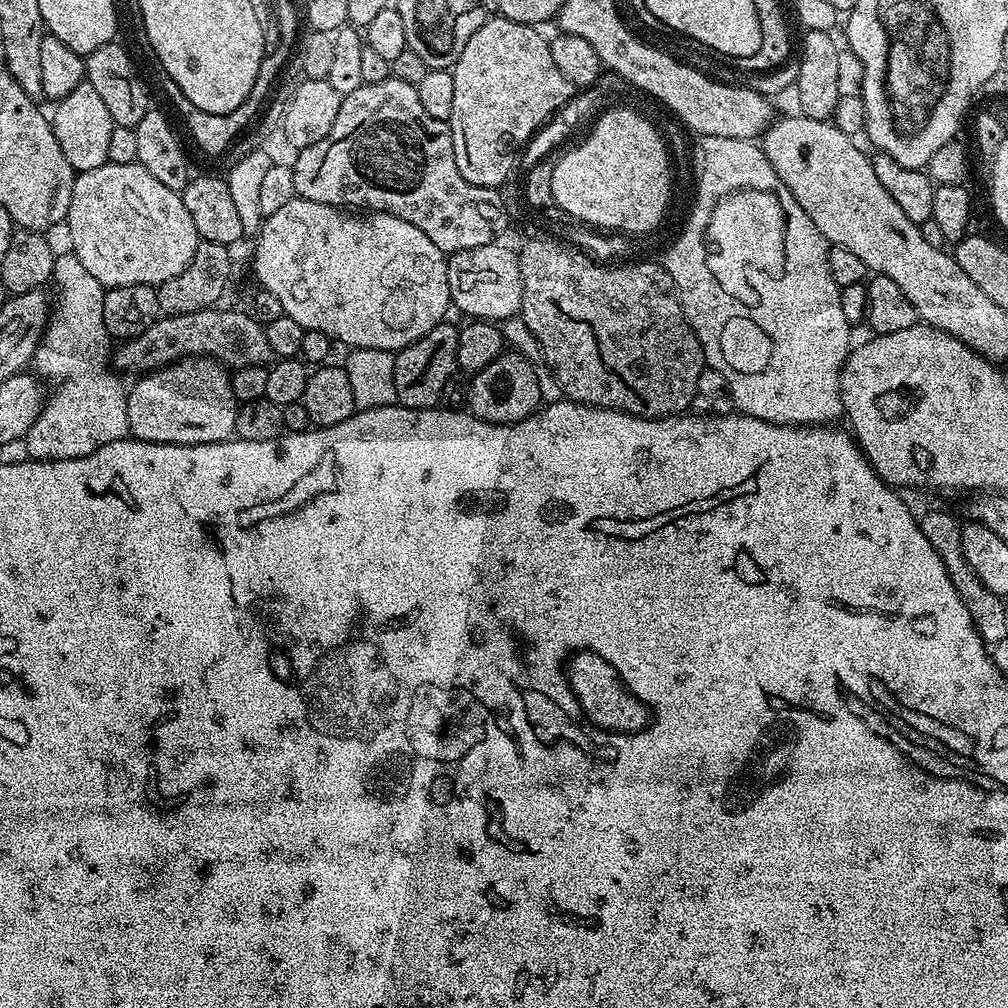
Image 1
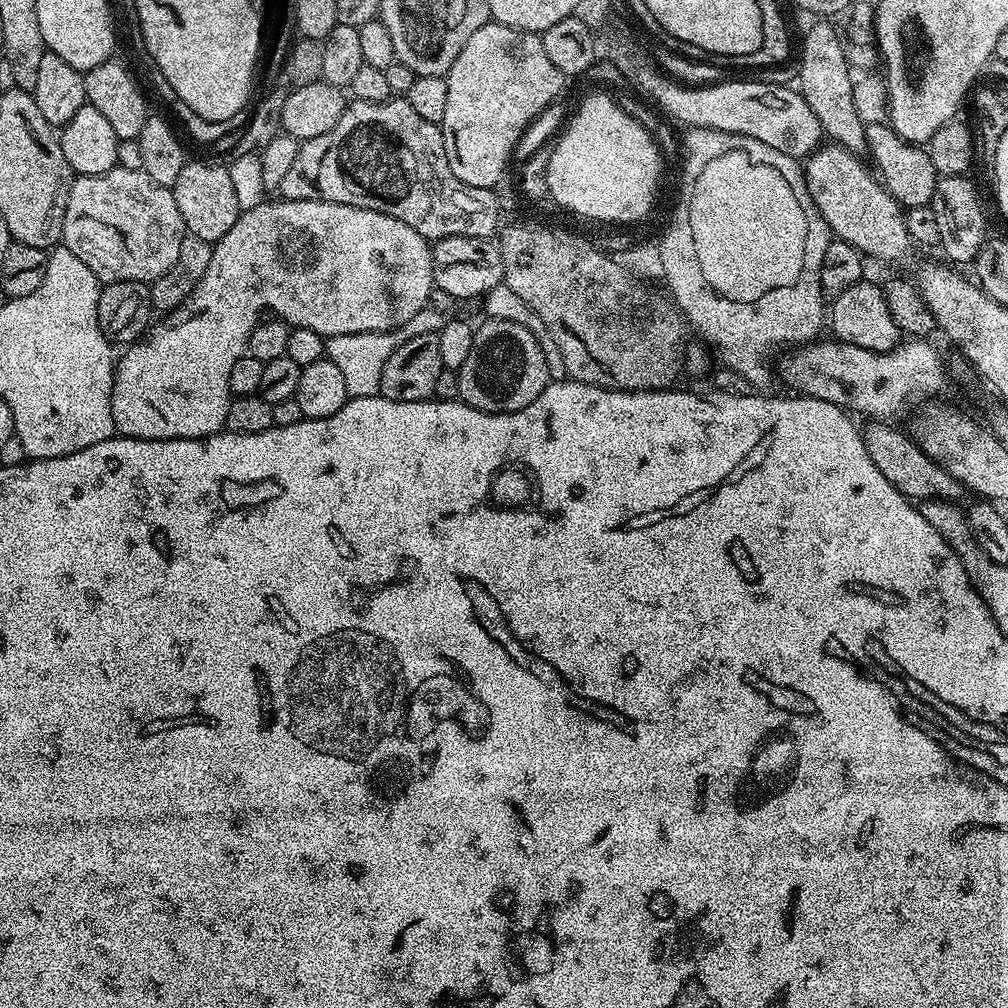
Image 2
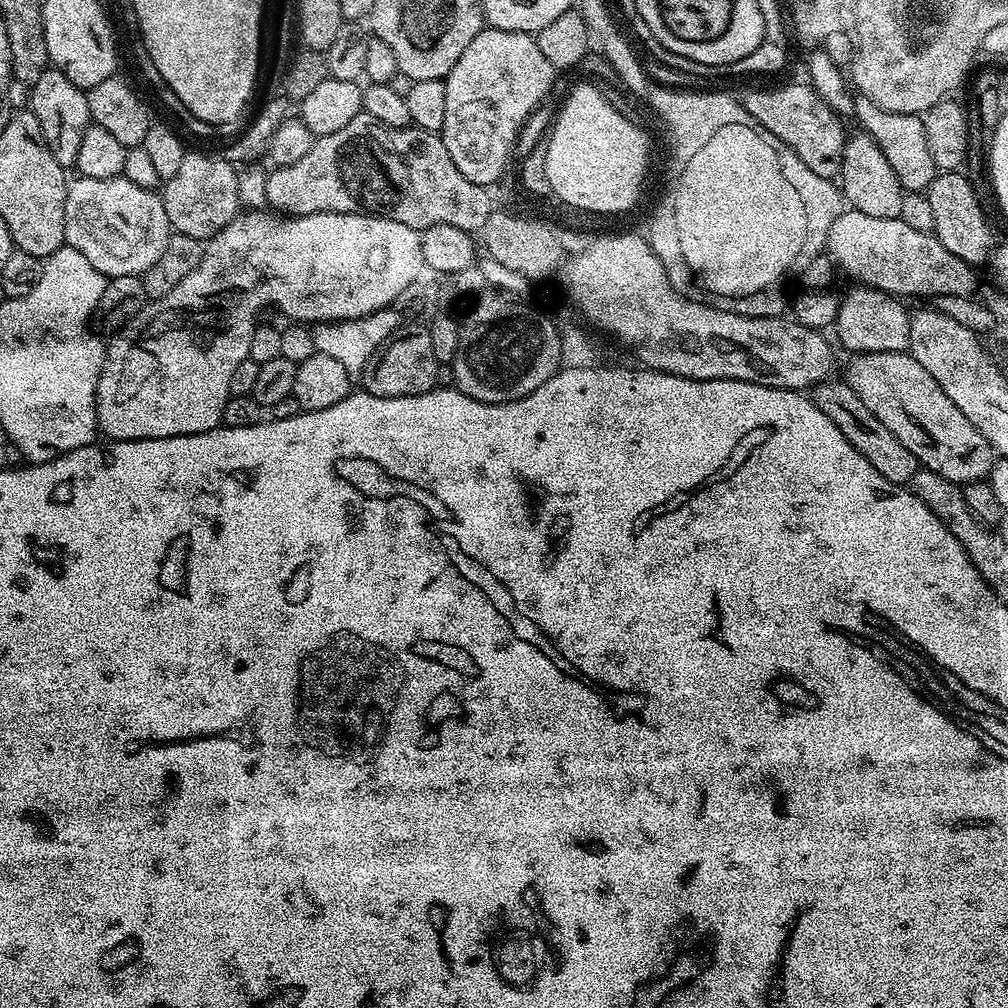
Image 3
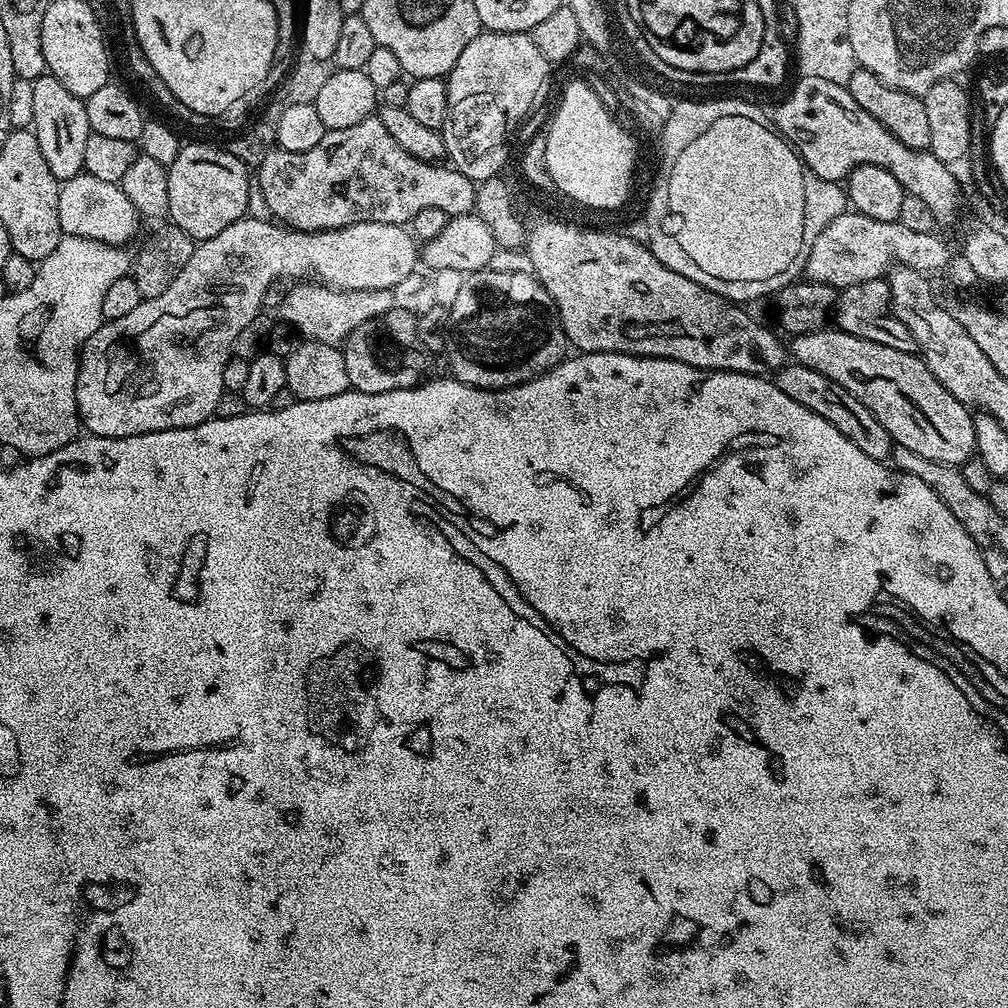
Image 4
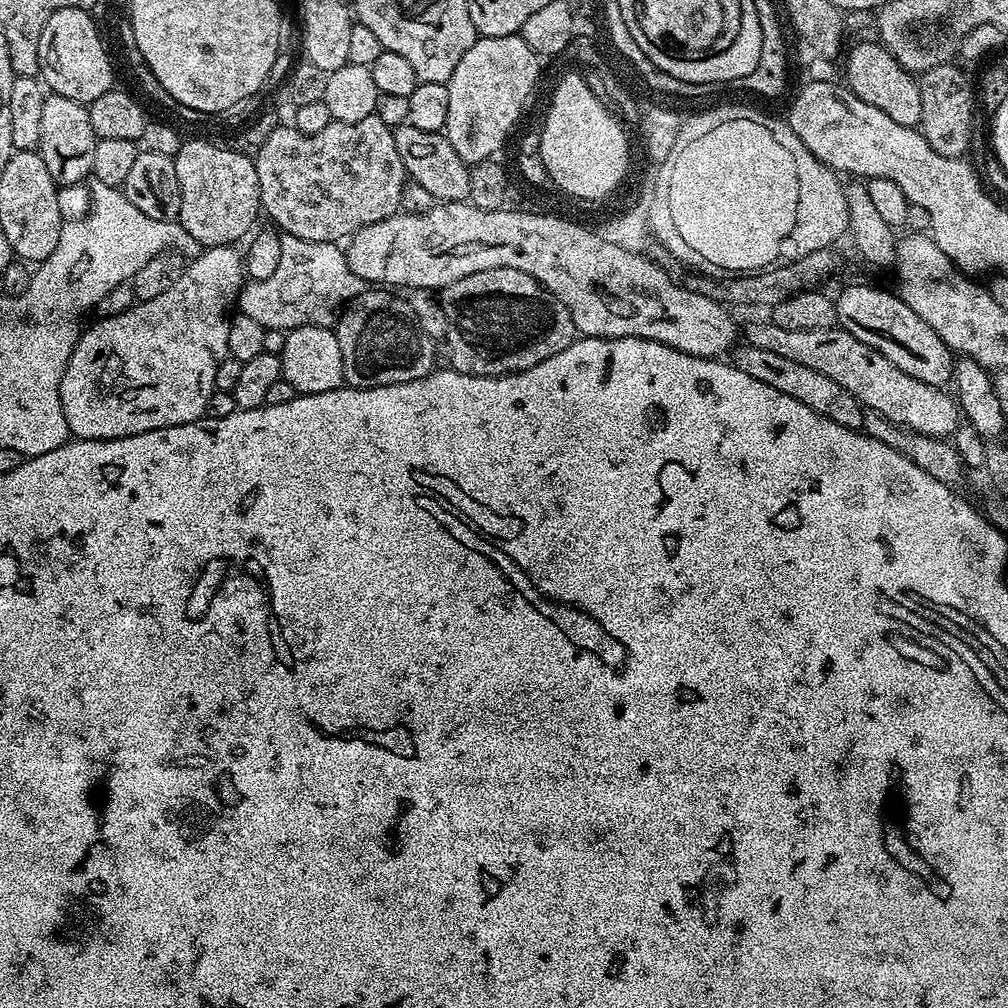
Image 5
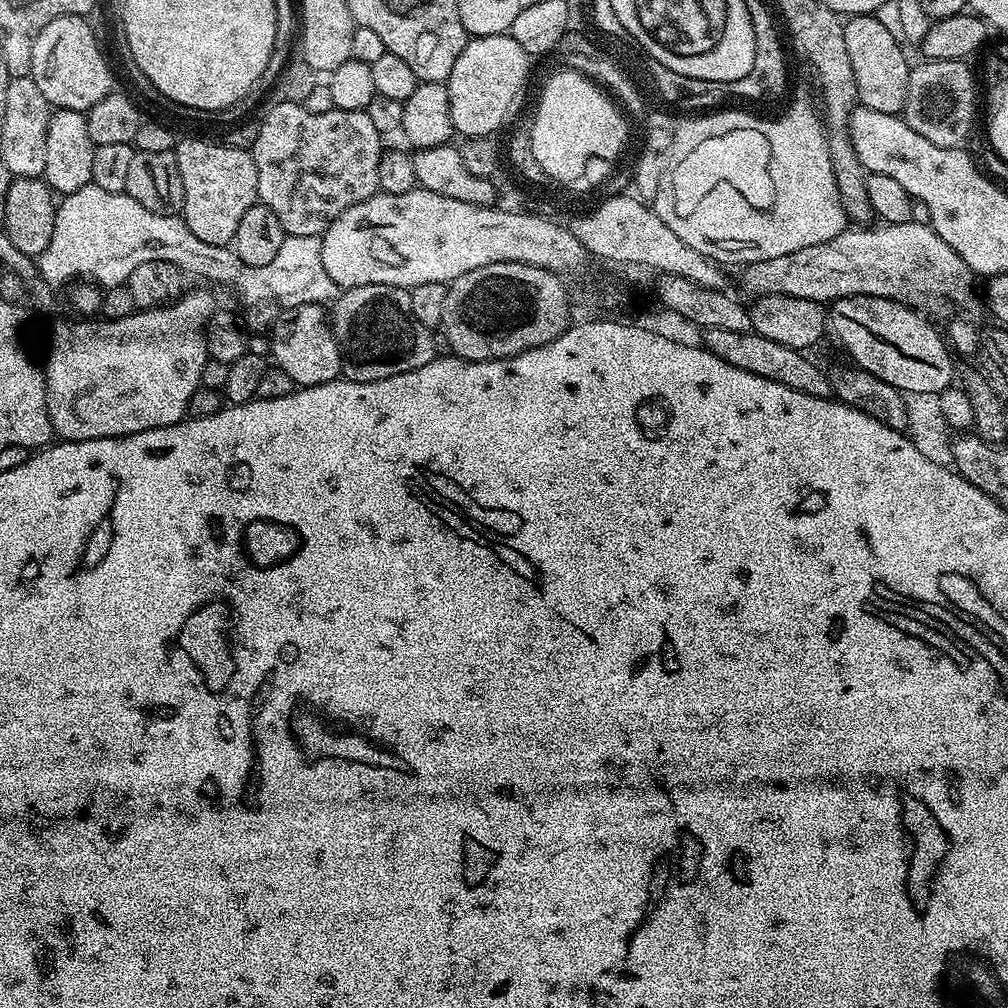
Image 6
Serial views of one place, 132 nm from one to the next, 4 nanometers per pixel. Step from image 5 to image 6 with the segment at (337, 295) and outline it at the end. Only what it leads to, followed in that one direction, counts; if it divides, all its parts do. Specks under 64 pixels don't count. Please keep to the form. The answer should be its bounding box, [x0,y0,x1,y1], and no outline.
[236,235,338,309]

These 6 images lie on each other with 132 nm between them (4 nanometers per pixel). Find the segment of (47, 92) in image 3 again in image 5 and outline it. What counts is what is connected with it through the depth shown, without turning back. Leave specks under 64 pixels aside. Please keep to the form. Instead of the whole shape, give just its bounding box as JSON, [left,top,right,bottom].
[38,94,96,185]

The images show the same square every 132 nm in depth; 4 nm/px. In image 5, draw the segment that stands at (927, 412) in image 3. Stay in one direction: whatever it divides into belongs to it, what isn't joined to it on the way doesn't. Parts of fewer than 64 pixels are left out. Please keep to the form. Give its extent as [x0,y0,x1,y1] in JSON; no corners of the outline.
[742,322,962,438]

